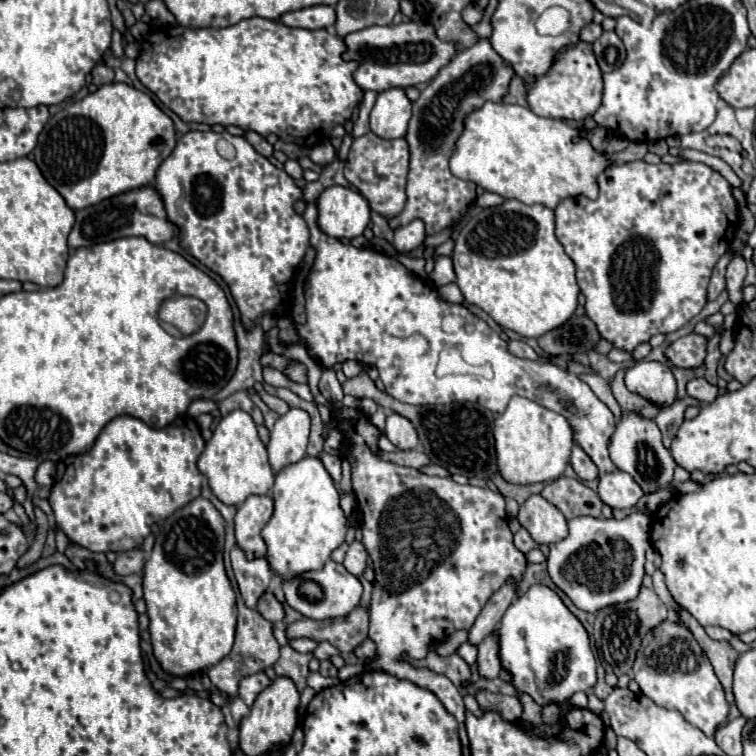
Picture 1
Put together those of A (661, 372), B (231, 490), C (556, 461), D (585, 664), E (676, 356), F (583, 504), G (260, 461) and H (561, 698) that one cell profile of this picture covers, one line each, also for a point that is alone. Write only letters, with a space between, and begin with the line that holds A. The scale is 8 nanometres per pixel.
A
B G
C
D H
E
F

